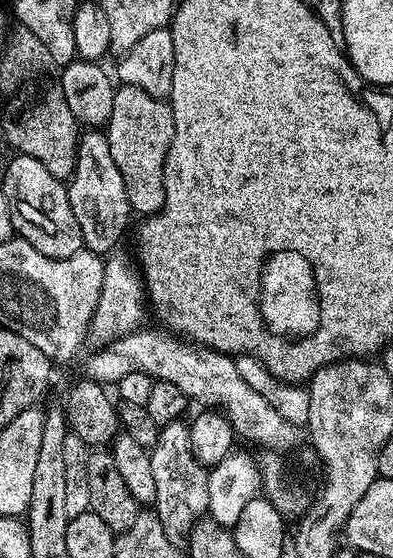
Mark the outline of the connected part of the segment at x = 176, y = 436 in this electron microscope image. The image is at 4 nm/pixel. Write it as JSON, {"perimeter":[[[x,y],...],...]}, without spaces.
{"perimeter":[[[184,419],[172,420],[170,424],[160,425],[158,441],[149,449],[151,470],[155,473],[155,509],[167,538],[184,541],[193,528],[209,511],[207,502],[207,482],[209,468],[200,464],[191,450],[189,425]]]}

